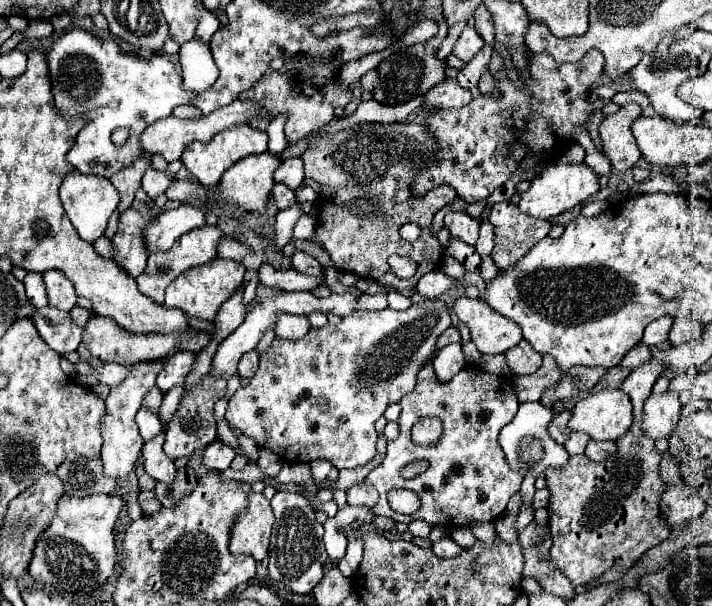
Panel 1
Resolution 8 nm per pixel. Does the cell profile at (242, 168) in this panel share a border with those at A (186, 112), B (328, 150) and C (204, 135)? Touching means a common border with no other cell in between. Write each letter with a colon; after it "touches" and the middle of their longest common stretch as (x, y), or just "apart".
A: apart
B: apart
C: apart

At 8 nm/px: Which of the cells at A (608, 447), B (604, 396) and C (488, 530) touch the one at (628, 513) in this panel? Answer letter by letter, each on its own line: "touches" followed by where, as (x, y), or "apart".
A: touches (602, 460)
B: touches (632, 412)
C: apart

